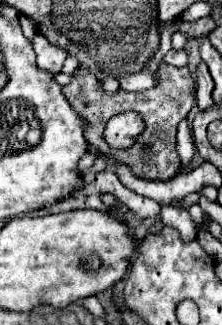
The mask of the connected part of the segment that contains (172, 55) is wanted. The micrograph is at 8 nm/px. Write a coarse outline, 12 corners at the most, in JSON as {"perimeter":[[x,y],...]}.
{"perimeter":[[169,50],[163,58],[171,66],[187,66],[187,50]]}

